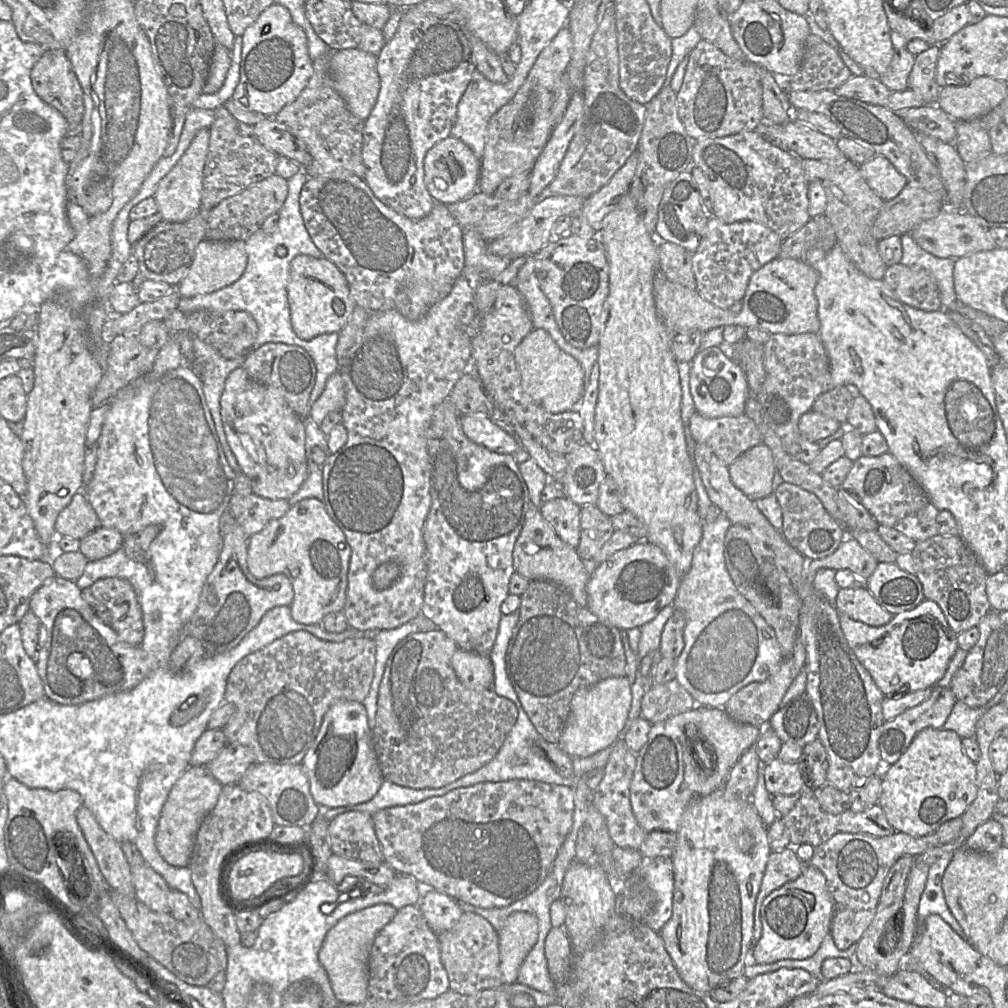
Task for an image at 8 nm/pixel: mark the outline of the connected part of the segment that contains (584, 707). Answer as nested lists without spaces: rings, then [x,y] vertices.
[[[626,676],[611,677],[577,690],[570,702],[570,711],[558,742],[572,758],[586,758],[604,750],[619,739],[631,707],[631,684]]]

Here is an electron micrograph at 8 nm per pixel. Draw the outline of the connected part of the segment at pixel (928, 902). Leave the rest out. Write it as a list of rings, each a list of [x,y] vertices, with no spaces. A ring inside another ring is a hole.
[[[954,851],[945,853],[928,869],[925,887],[918,905],[919,928],[928,915],[937,914],[960,937],[966,939],[962,927],[947,906],[942,889],[942,877],[953,855]]]

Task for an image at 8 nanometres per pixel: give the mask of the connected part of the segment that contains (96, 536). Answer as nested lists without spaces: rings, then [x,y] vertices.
[[[100,526],[80,540],[79,551],[90,561],[106,558],[120,549],[124,536],[117,530]]]

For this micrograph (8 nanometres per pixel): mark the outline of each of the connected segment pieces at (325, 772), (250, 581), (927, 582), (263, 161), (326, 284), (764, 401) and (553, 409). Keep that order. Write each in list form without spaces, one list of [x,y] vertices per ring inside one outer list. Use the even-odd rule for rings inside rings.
[[[339,700],[329,707],[301,766],[308,777],[312,797],[321,808],[359,804],[374,797],[384,778],[363,703]]]
[[[237,522],[223,535],[219,560],[203,586],[198,608],[182,630],[182,639],[194,637],[200,641],[205,658],[214,657],[235,648],[254,629],[265,613],[277,606],[290,606],[293,587],[283,573],[257,579],[248,570],[249,538]]]
[[[938,534],[916,542],[911,555],[924,598],[940,607],[951,630],[958,635],[977,627],[981,618],[991,610],[986,594],[988,573],[964,540],[958,535]]]
[[[222,105],[214,110],[215,119],[210,127],[210,139],[203,170],[203,188],[200,210],[210,211],[223,199],[233,196],[276,171],[277,155],[254,136],[243,135],[240,123]]]
[[[297,255],[290,264],[287,299],[291,324],[296,335],[304,340],[321,334],[339,333],[348,323],[355,303],[344,274],[327,258]]]
[[[781,333],[771,334],[764,344],[764,368],[765,380],[754,395],[761,406],[761,411],[767,425],[778,435],[784,450],[795,459],[810,464],[821,451],[816,442],[805,439],[799,431],[799,420],[801,416],[810,412],[814,401],[818,396],[826,392],[830,379],[830,360],[818,333],[802,333],[786,335]]]
[[[544,329],[530,331],[516,347],[514,357],[524,390],[544,410],[552,414],[576,410],[586,390],[583,369]]]

